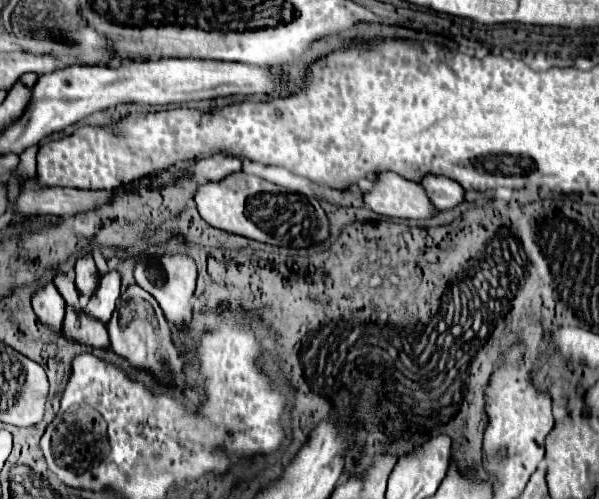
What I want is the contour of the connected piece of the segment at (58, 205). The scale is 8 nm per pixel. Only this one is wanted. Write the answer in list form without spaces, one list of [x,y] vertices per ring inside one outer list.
[[[26,180],[16,200],[16,212],[74,216],[102,208],[114,200],[114,190],[74,190],[74,188],[42,188],[36,180]]]

